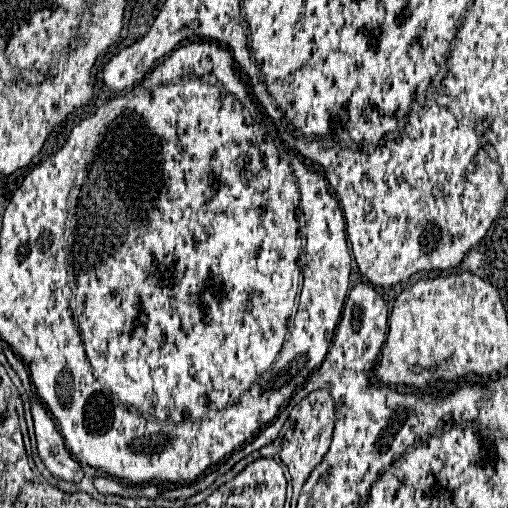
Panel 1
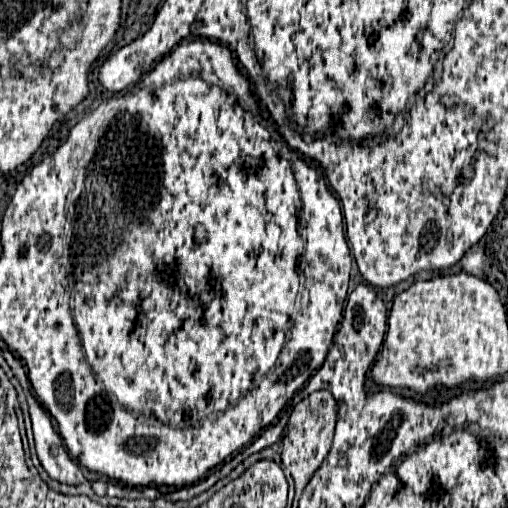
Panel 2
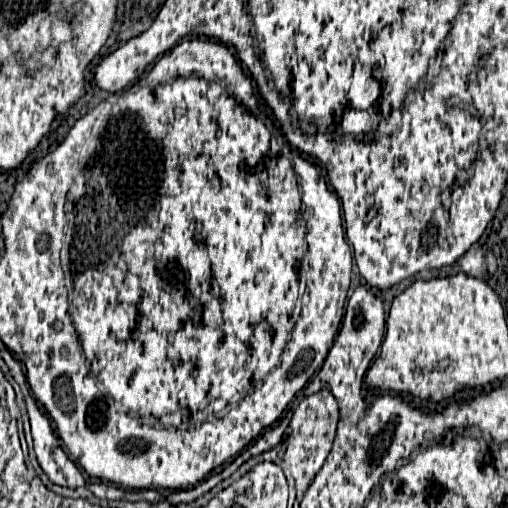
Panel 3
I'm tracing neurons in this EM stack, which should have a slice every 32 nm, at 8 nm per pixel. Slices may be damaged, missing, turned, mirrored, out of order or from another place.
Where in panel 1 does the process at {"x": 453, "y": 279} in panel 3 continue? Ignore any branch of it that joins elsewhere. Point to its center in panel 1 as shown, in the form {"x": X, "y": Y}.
{"x": 447, "y": 327}

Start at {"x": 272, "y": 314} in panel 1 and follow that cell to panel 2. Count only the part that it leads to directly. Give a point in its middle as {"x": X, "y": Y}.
{"x": 181, "y": 347}

